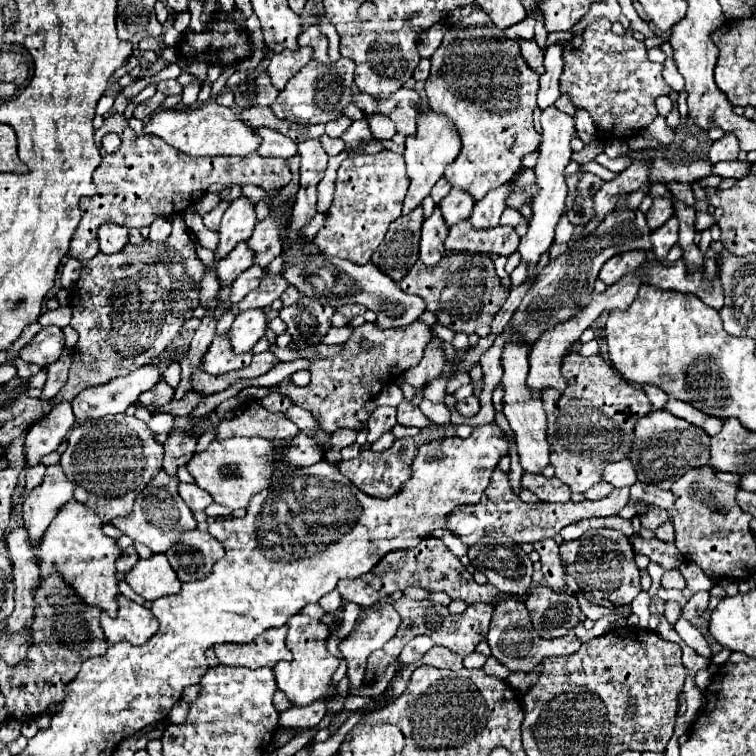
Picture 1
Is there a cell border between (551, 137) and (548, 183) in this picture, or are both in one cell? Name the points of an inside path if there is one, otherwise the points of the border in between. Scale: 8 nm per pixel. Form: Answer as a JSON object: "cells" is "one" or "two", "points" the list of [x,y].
{"cells":"one","points":[[545,160]]}

